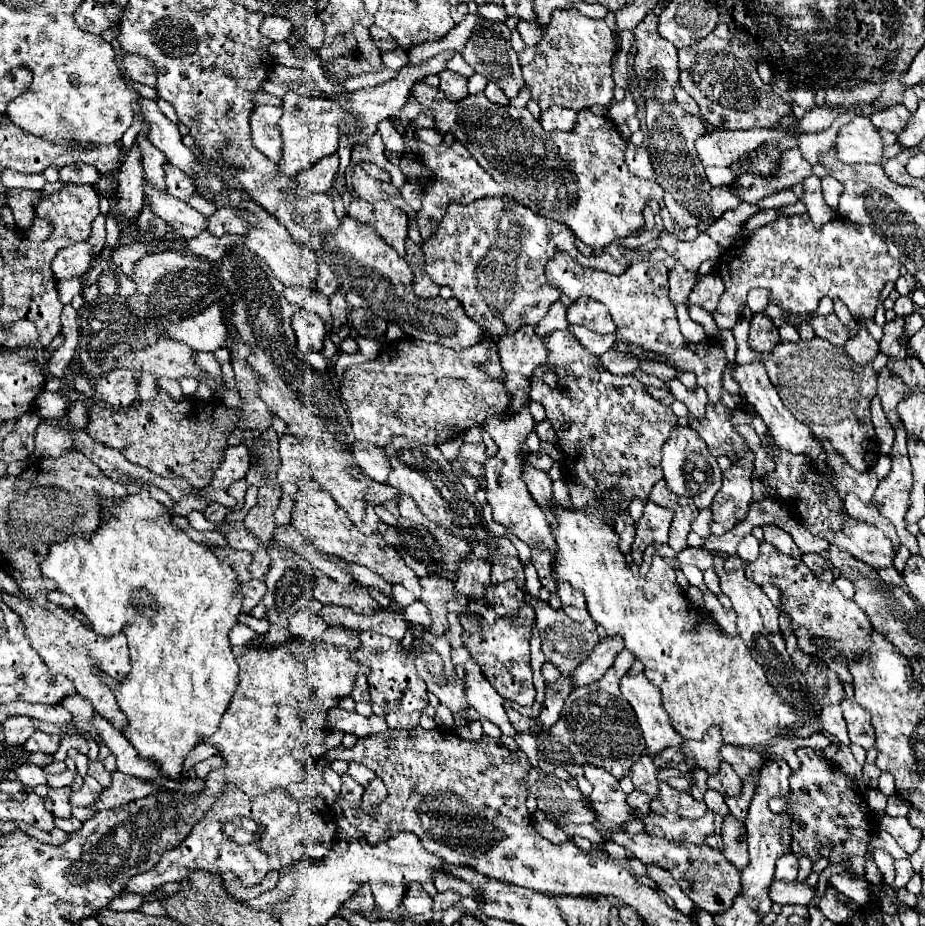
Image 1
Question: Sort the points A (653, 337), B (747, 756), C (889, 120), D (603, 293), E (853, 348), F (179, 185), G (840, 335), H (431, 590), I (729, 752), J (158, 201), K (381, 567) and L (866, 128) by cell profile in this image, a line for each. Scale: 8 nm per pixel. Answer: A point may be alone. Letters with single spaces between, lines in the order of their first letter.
A D
B I
C
E
F
G
H
J
K
L

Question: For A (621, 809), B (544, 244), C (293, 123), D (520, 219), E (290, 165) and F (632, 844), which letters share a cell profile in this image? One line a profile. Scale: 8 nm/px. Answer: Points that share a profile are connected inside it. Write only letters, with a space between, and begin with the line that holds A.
A
B D
C E
F

